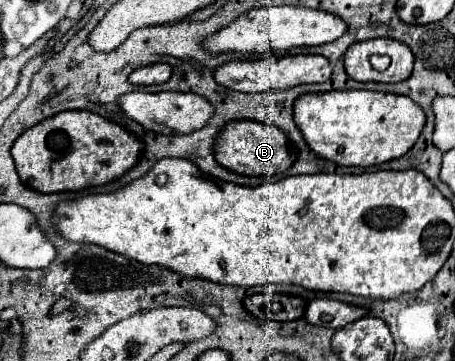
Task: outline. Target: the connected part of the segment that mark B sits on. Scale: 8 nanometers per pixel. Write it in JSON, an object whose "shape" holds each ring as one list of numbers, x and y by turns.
{"shape":[[232,121,224,127,222,135,216,139,216,161,242,175,274,175,284,173,296,161,296,151,290,147,288,137,276,125,260,121]]}

